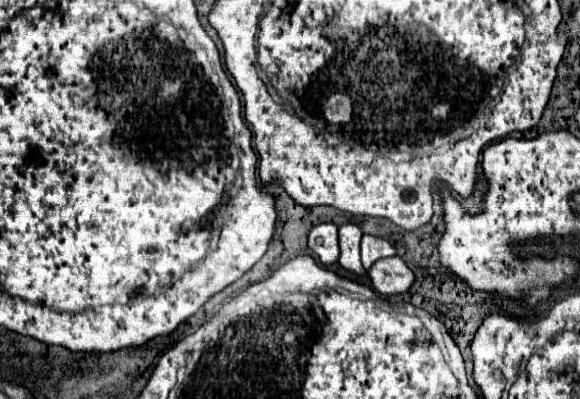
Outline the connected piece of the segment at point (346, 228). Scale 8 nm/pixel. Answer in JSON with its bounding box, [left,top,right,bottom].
[338,224,366,274]

